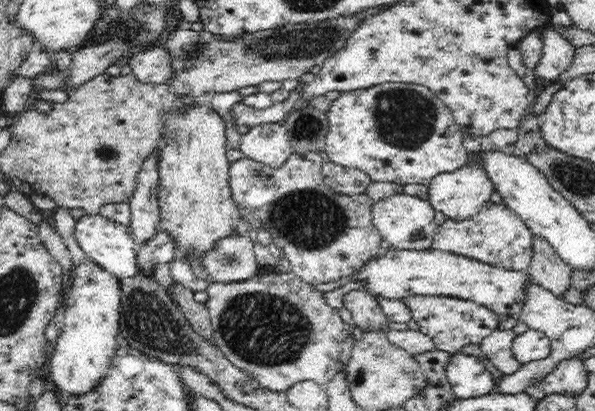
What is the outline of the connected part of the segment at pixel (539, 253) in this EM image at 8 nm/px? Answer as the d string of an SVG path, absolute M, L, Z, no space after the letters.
M531 233L531 259L525 270L529 280L561 297L570 287L572 271L549 241Z

